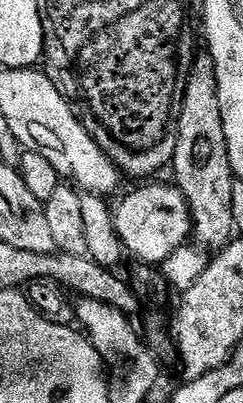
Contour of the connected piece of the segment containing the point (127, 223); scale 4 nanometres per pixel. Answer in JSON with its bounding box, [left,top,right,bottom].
[112,185,193,265]

